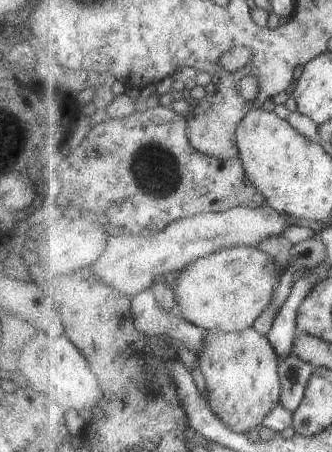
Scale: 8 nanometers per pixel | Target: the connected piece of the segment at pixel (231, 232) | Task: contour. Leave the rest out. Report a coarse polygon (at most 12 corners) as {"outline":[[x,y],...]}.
{"outline":[[237,206],[110,238],[93,271],[128,296],[213,252],[281,236],[288,215]]}

